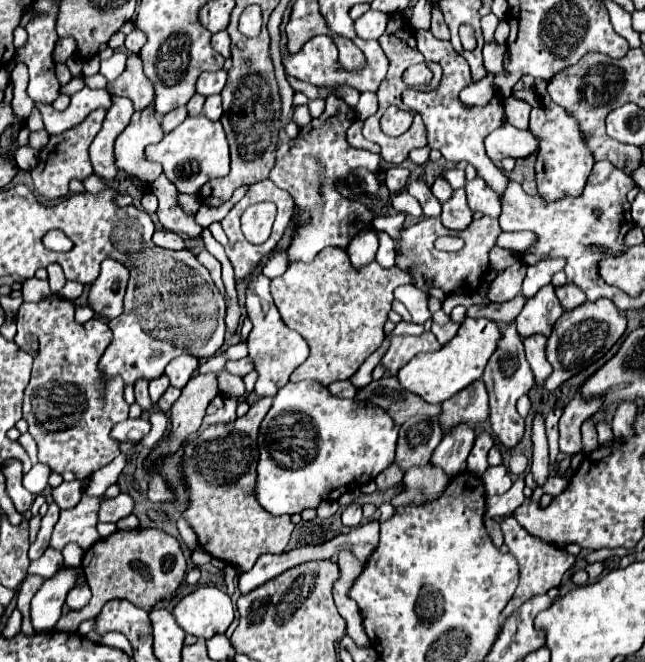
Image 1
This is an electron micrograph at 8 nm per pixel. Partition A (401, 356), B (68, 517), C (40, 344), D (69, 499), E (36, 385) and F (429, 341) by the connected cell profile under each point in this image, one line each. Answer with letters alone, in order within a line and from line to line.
A F
B
C E
D

